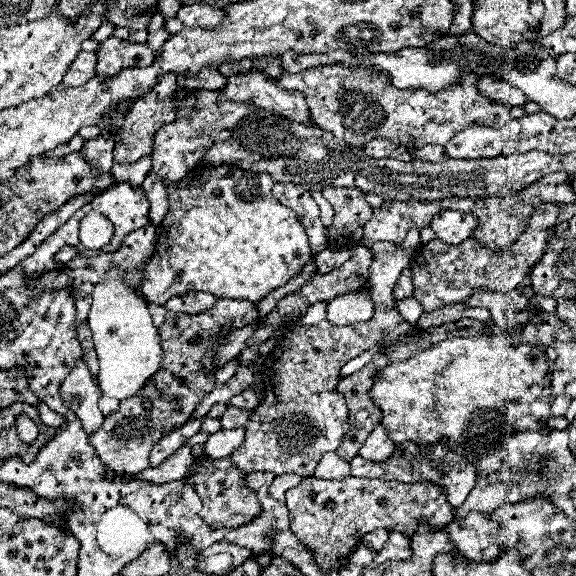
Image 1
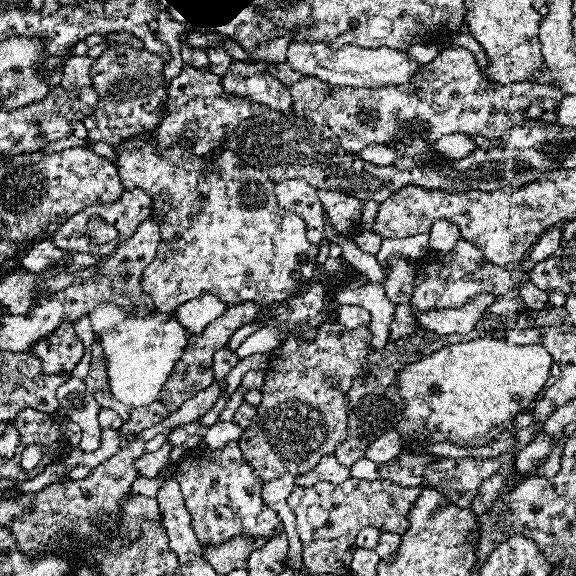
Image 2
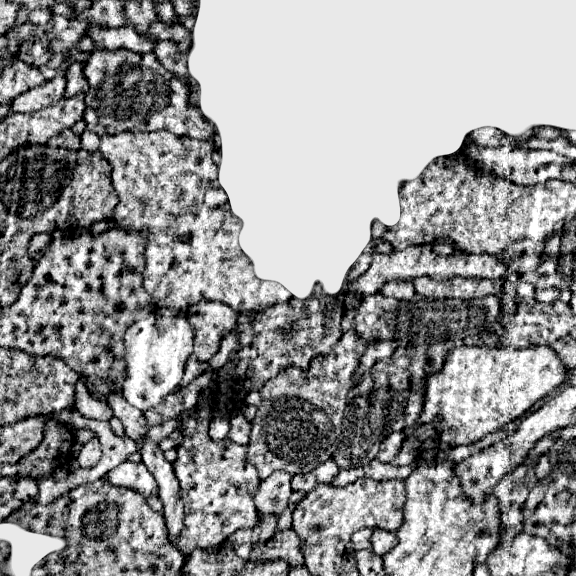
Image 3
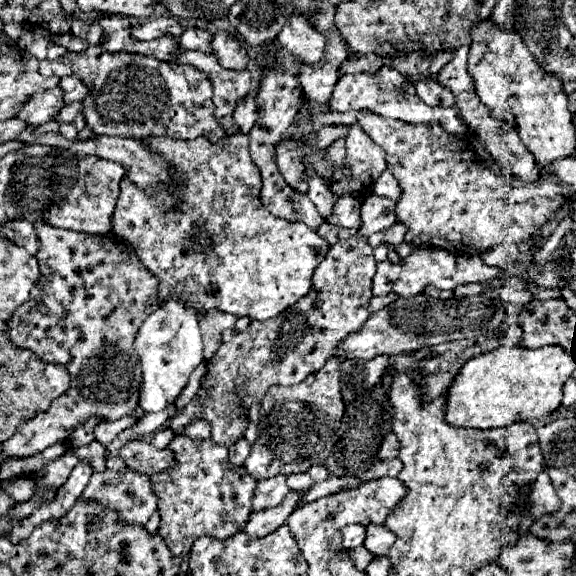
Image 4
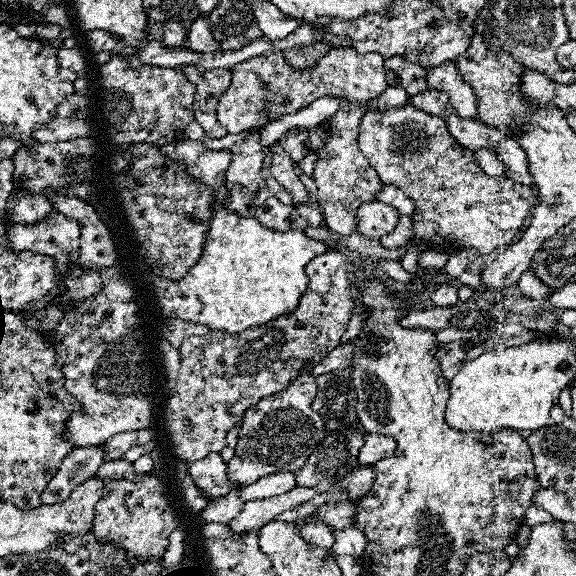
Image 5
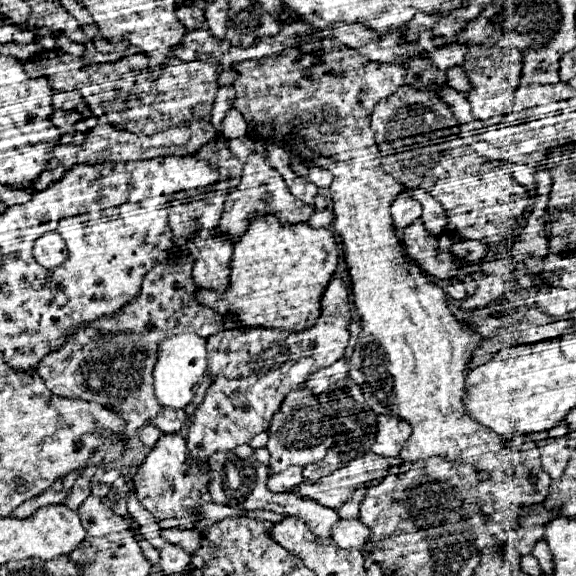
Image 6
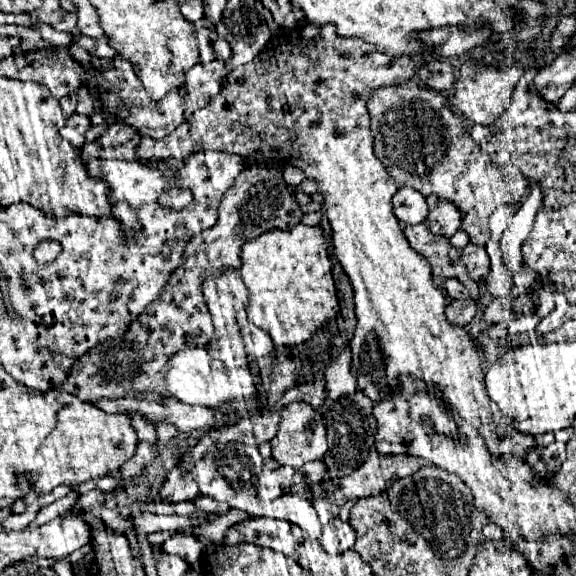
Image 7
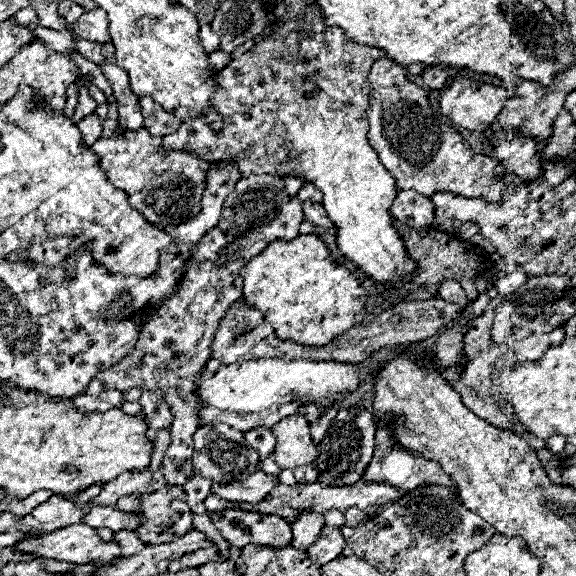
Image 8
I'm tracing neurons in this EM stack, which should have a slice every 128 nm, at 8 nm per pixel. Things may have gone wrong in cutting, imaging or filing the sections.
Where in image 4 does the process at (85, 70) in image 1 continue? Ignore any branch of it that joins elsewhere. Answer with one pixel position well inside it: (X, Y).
(75, 89)

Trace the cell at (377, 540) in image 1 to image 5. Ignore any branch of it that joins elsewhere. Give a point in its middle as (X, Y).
(318, 535)

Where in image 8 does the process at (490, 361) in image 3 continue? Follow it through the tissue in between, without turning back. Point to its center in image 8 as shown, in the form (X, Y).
(551, 395)

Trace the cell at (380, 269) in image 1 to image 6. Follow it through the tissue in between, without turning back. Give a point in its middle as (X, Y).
(301, 433)

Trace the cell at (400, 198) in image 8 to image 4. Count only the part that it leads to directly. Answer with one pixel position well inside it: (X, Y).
(254, 356)

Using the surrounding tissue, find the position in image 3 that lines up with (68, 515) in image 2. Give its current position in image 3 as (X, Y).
(68, 515)

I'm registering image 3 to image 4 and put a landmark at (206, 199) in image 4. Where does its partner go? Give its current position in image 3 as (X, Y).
(206, 199)

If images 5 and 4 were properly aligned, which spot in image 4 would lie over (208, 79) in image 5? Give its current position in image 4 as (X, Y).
(227, 74)

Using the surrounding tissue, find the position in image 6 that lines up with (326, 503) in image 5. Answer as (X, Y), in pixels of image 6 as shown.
(346, 497)

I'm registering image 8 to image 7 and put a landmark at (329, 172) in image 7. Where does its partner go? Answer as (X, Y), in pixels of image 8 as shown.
(329, 172)

